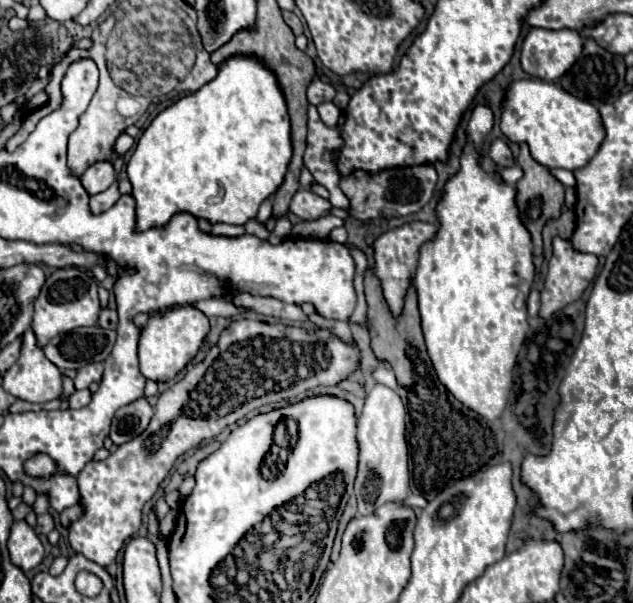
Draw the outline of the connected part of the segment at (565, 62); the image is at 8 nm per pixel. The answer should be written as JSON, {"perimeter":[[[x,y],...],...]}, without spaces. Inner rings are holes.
{"perimeter":[[[531,28],[523,40],[521,66],[535,78],[555,82],[577,62],[581,48],[583,38],[577,30]]]}

